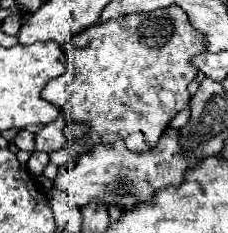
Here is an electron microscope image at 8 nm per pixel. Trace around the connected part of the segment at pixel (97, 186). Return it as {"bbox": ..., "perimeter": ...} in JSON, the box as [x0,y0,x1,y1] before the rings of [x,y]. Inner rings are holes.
{"bbox":[53,129,199,211],"perimeter":[[[167,129],[161,135],[159,143],[151,151],[145,151],[145,153],[127,151],[123,141],[93,147],[91,151],[87,151],[85,155],[77,159],[75,167],[71,169],[65,169],[65,165],[59,167],[59,173],[53,179],[53,187],[69,193],[79,207],[99,199],[105,205],[119,205],[123,211],[127,211],[135,207],[135,203],[151,201],[155,191],[163,187],[181,185],[185,171],[197,163],[199,161],[193,161],[187,155],[183,155],[177,141],[177,131]]]}

